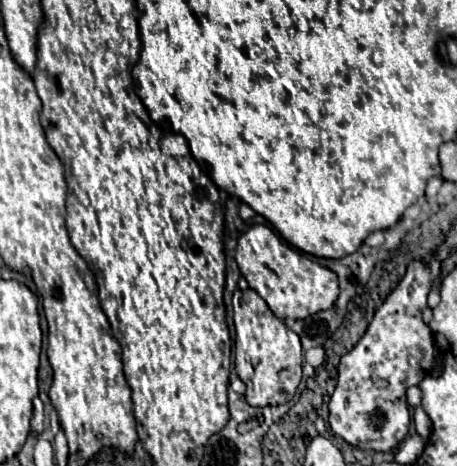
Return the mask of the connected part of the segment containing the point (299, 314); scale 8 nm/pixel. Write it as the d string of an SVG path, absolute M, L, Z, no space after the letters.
M264 224L250 226L240 236L236 246L236 262L250 288L266 300L274 316L280 320L308 318L316 312L332 308L338 298L338 276L326 266L308 260Z

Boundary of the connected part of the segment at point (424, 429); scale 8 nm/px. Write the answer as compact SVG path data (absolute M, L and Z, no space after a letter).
M422 406L414 408L414 426L416 426L416 432L428 440L428 436L430 436L430 418L424 412Z

